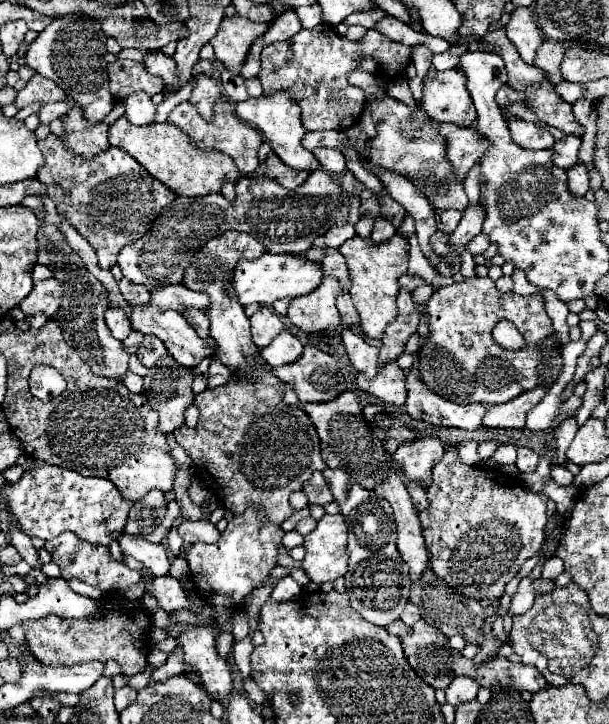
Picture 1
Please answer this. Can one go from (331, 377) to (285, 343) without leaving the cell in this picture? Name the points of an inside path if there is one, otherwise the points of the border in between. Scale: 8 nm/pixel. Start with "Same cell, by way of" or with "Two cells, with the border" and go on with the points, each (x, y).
Two cells, with the border (268, 367), (284, 367), (286, 366), (286, 364), (296, 363), (303, 356), (305, 345)

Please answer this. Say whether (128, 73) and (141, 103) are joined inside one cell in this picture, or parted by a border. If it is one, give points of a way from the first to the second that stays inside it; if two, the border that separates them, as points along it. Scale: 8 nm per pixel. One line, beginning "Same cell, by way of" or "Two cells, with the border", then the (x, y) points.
Two cells, with the border (121, 101), (125, 97), (131, 96), (132, 94), (138, 92), (145, 92), (146, 94), (148, 94), (148, 96), (152, 97)

